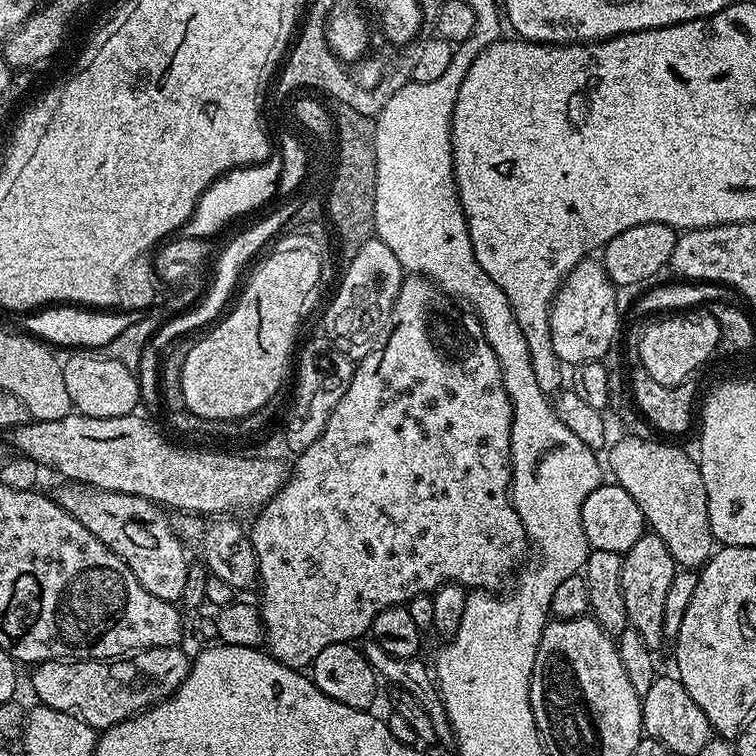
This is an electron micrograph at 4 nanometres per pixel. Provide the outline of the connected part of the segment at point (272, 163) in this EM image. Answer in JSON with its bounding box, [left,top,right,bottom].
[183,154,285,241]

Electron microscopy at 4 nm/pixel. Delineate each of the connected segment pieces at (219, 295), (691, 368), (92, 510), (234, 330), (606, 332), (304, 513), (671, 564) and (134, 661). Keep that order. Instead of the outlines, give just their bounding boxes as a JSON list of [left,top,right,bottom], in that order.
[[138,203,296,416],[636,310,720,388],[54,482,190,602],[181,248,320,420],[548,258,620,366],[250,275,529,670],[622,534,678,649],[32,647,190,730]]

